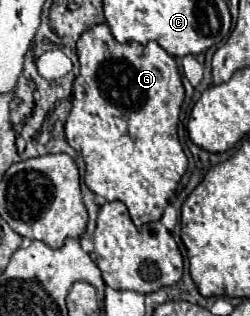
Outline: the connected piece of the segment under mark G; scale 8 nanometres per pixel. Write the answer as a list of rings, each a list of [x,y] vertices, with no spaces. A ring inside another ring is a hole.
[[[107,24],[87,30],[77,42],[77,54],[81,72],[73,82],[73,106],[65,122],[65,136],[69,146],[85,160],[85,184],[105,200],[121,200],[135,226],[155,222],[163,216],[171,194],[187,170],[187,156],[177,136],[179,112],[185,98],[177,64],[157,42],[147,46],[135,42],[119,44]]]

